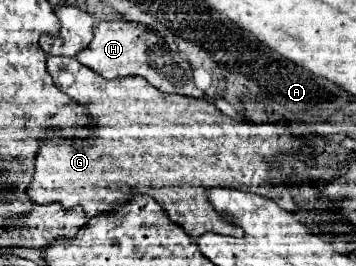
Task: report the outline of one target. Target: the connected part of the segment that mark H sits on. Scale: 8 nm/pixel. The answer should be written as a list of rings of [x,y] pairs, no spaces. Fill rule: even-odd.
[[[104,21],[94,29],[92,43],[76,55],[76,59],[100,73],[104,79],[116,77],[144,77],[156,89],[166,93],[182,93],[192,97],[192,67],[182,61],[178,51],[168,49],[168,45],[158,37],[140,31],[134,23],[128,21]]]

